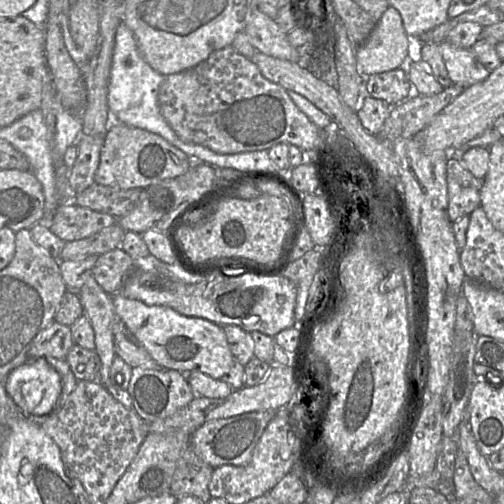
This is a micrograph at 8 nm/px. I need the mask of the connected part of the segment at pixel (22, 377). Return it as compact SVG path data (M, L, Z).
M37 358L13 369L7 377L5 389L19 409L44 416L56 408L62 383L46 358Z

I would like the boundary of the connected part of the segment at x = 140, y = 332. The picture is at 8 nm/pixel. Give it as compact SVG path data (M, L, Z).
M121 293L111 296L116 318L161 367L184 373L198 370L214 379L221 379L230 371L235 358L223 326L203 318L184 316L169 307L148 306Z

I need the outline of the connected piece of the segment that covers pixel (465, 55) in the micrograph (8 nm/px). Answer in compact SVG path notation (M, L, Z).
M448 41L439 43L439 47L453 84L467 88L490 75L491 72L477 59L471 48L459 48Z

